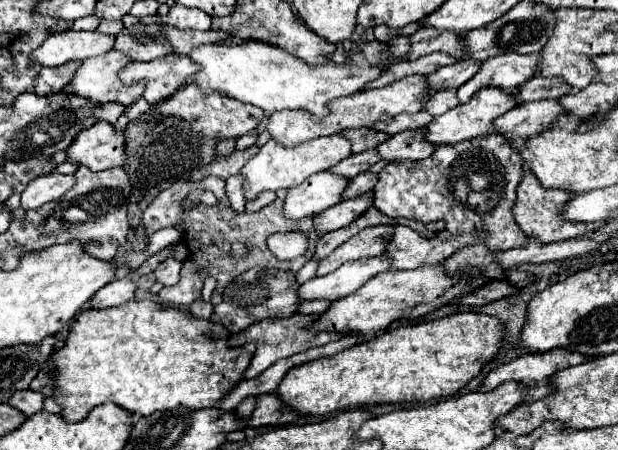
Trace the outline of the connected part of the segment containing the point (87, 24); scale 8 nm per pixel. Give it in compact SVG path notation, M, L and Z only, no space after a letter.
M94 16L79 18L73 23L73 30L75 31L94 31L100 24L100 21Z

